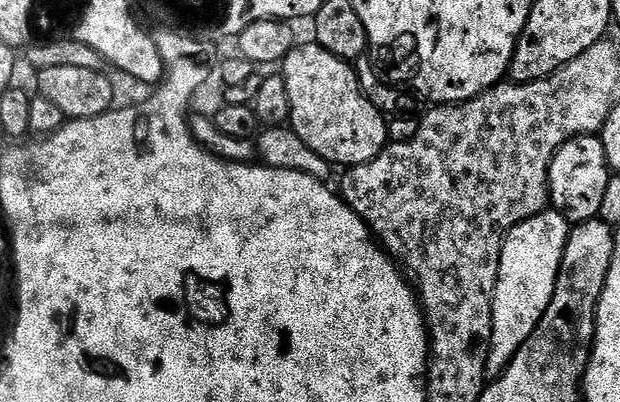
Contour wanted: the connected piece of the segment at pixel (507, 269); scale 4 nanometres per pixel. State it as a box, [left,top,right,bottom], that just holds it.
[486,210,571,377]

